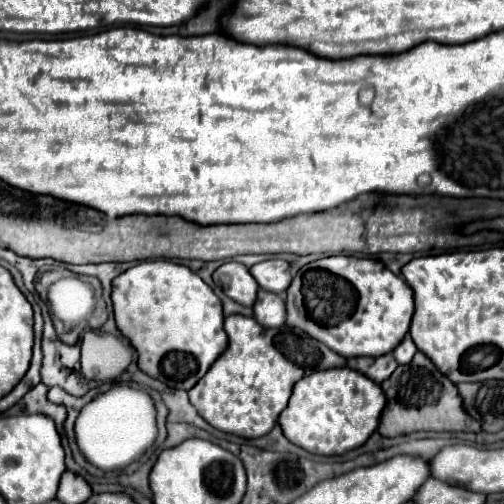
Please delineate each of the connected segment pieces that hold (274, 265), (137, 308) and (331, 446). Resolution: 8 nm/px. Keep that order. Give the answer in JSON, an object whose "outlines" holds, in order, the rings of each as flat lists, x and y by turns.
{"outlines":[[[268,259,268,261,256,263,250,269,250,273,262,289,272,291,272,293,284,293,292,281,290,265,282,259]],[[156,259,130,267,114,279,112,303,120,333,140,353,138,367,172,389,192,389,228,347,222,301,184,265]],[[350,367,314,371,294,385,290,403,280,413,278,423,286,439,308,453,342,455,368,441,378,427,384,403,386,399,380,385]]]}

